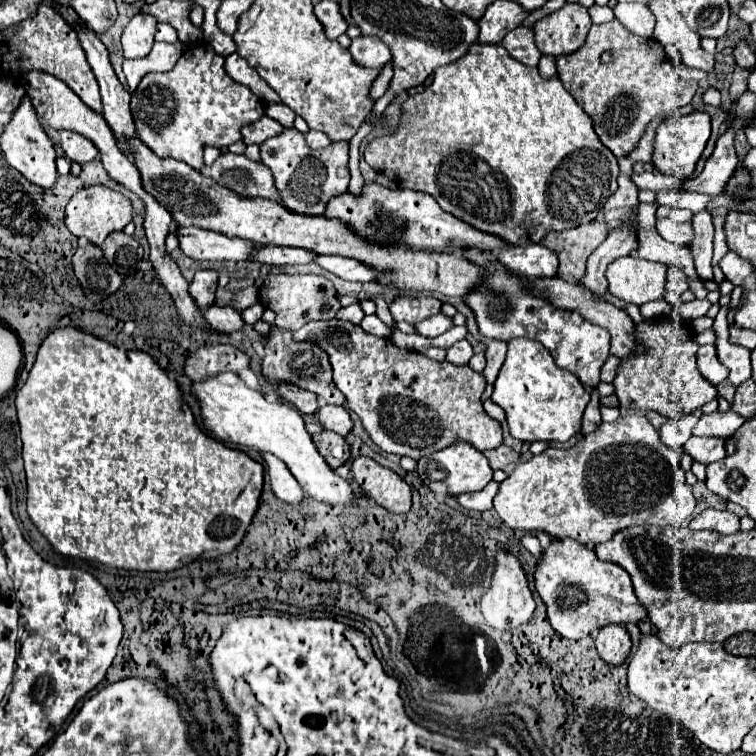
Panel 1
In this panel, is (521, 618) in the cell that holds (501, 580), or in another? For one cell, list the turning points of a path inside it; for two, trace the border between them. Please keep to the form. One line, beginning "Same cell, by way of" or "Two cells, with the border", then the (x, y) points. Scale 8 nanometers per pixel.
Same cell, by way of (506, 610)

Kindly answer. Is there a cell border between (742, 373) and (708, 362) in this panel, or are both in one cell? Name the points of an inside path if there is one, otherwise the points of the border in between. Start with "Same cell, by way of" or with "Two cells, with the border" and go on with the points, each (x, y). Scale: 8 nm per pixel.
Two cells, with the border (714, 344), (716, 355), (718, 356), (720, 363), (722, 363), (722, 365), (725, 365), (729, 369), (729, 375), (727, 380)

